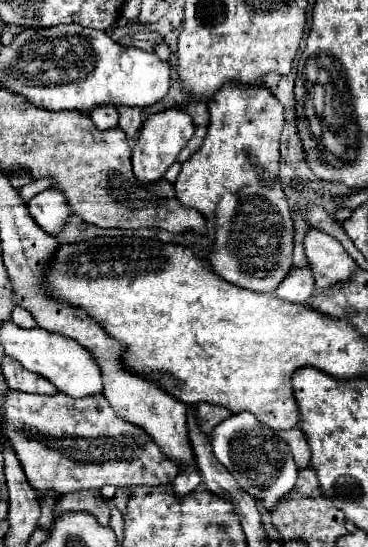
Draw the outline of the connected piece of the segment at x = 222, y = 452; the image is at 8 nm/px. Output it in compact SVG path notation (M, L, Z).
M247 411L221 421L211 433L211 445L217 461L227 467L227 471L241 483L247 493L263 499L267 511L275 509L277 501L295 485L297 465L289 453L289 447L279 439L275 431L261 425Z

